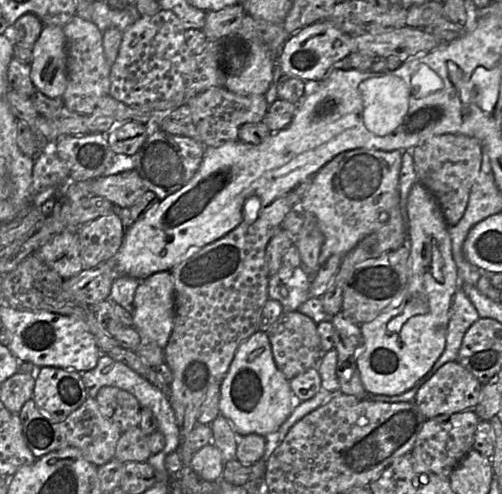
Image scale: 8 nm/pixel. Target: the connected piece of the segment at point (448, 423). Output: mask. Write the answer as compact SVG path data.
M466 410L450 415L438 415L427 419L417 436L411 455L421 461L433 473L442 478L450 478L452 472L473 448L474 435L479 417L474 410Z

